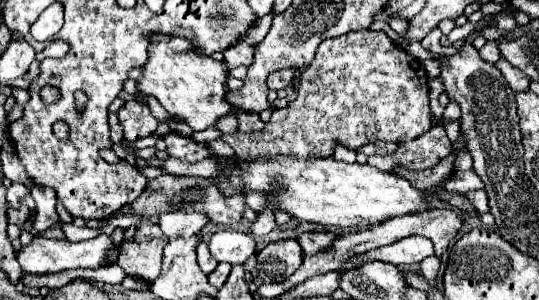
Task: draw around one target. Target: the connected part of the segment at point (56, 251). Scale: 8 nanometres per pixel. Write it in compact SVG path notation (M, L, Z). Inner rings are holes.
M38 235L32 239L30 245L22 247L22 251L16 255L16 259L18 259L22 271L32 273L32 275L62 273L68 269L98 269L104 265L106 255L110 253L110 247L114 247L114 241L108 235L98 235L94 239L78 241L78 243L72 243L68 239L46 239L42 235Z

